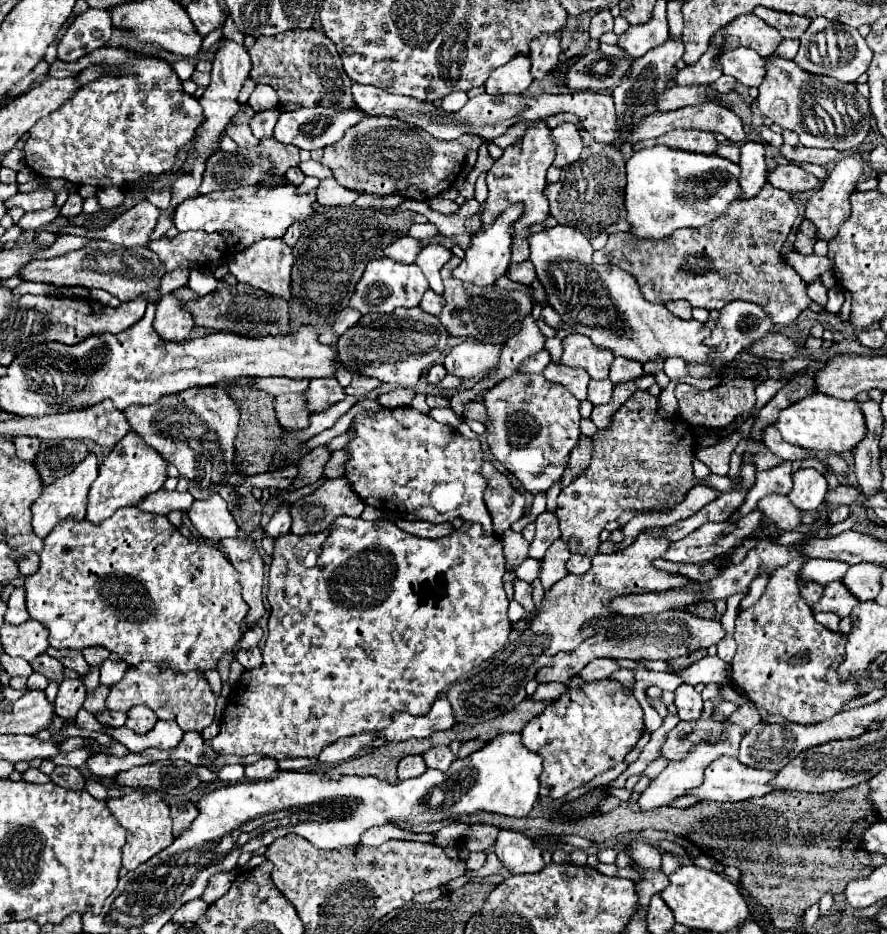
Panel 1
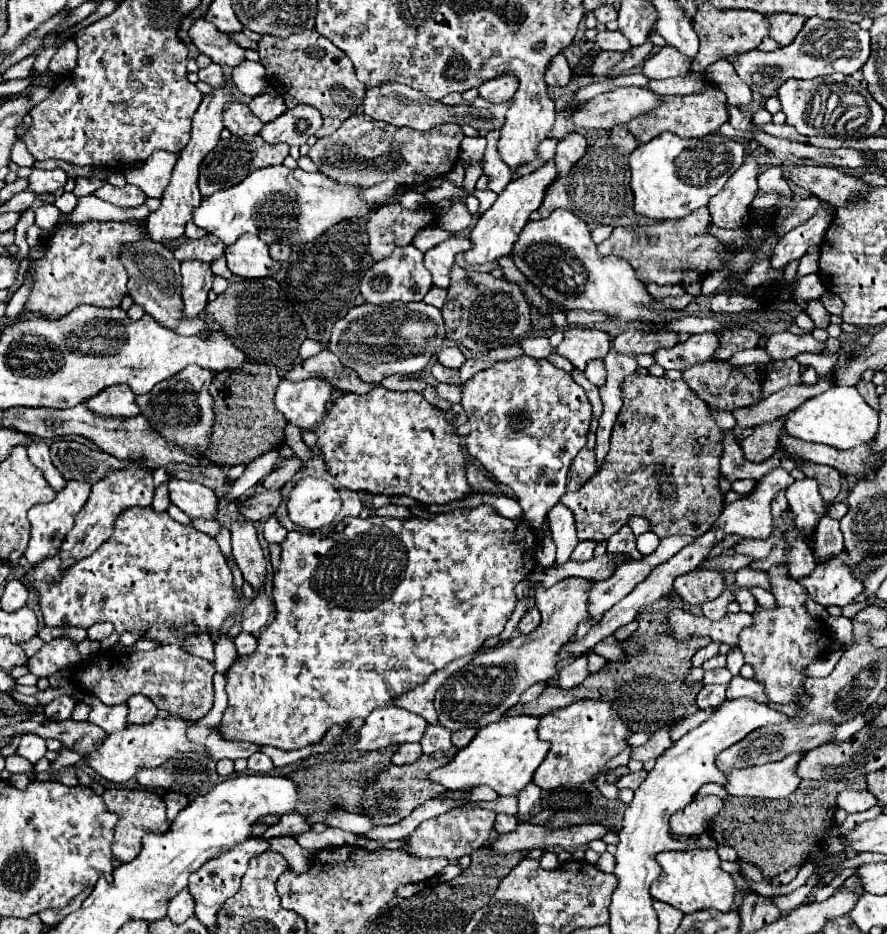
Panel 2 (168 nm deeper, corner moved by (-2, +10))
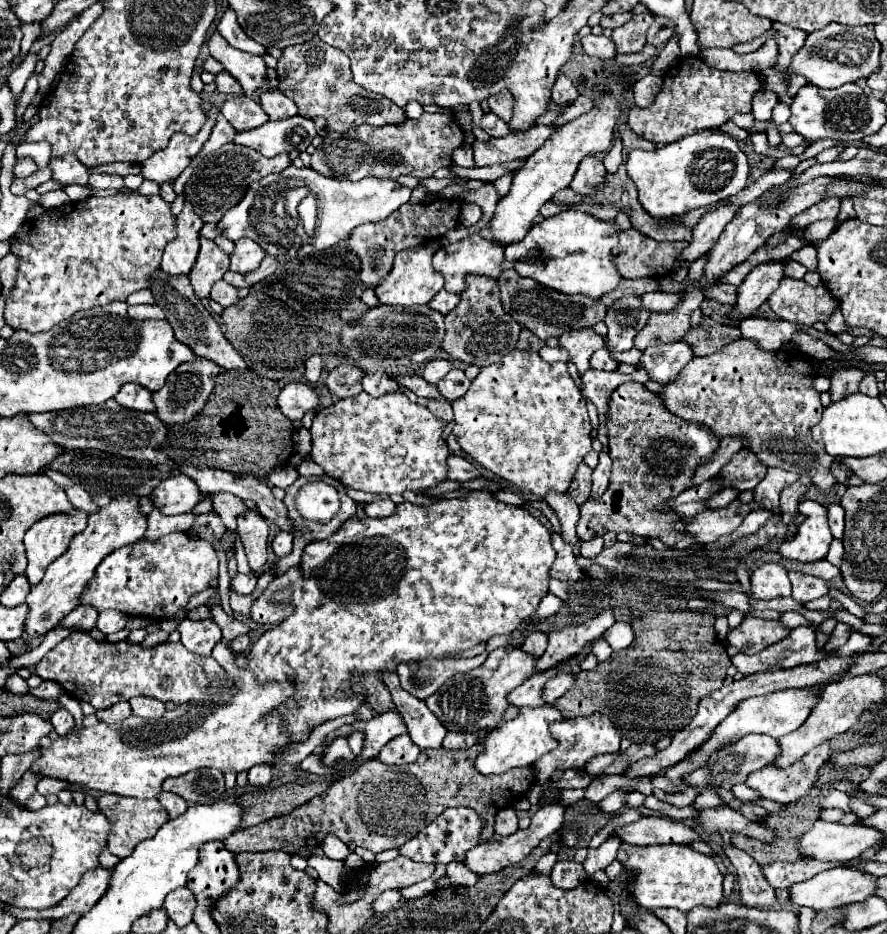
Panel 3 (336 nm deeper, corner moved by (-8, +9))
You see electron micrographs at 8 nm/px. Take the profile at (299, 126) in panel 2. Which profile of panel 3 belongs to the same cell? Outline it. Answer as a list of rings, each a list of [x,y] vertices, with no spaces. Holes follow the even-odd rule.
[[[294,115],[284,121],[268,121],[262,127],[252,131],[236,133],[234,143],[254,147],[266,157],[274,157],[280,153],[290,153],[292,149],[304,151],[316,135],[314,121],[310,117]]]

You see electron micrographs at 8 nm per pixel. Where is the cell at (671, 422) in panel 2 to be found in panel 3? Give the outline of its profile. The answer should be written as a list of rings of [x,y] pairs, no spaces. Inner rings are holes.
[[[630,381],[612,393],[608,441],[614,461],[610,485],[602,497],[588,499],[580,507],[578,537],[588,541],[608,531],[626,531],[632,535],[658,537],[668,547],[682,551],[690,549],[694,535],[676,529],[676,523],[682,523],[684,517],[674,513],[668,501],[690,489],[696,467],[712,459],[720,443],[716,433],[704,425],[688,423],[672,415],[658,393],[648,391],[642,383]]]

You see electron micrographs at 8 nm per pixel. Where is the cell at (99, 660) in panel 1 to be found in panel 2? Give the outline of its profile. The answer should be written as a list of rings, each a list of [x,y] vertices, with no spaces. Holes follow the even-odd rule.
[[[96,622],[94,626],[88,628],[88,638],[90,640],[102,640],[106,636],[110,636],[114,632],[114,626],[110,626],[110,622]]]

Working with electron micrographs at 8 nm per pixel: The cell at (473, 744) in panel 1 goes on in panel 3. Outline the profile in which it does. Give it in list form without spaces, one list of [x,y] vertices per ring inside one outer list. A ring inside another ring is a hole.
[[[448,733],[444,737],[442,747],[444,749],[468,749],[474,743],[478,743],[478,733]]]

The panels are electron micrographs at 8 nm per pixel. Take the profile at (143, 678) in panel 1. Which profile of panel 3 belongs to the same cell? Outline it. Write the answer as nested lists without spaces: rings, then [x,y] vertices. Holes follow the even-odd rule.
[[[82,631],[70,633],[52,651],[48,651],[36,665],[36,673],[42,679],[60,683],[74,699],[86,701],[96,709],[108,709],[116,705],[116,701],[128,701],[136,695],[146,695],[162,703],[172,701],[174,705],[184,705],[192,701],[198,691],[210,687],[214,679],[224,679],[224,669],[216,659],[192,655],[180,643],[160,643],[146,649],[128,641],[98,643]]]

